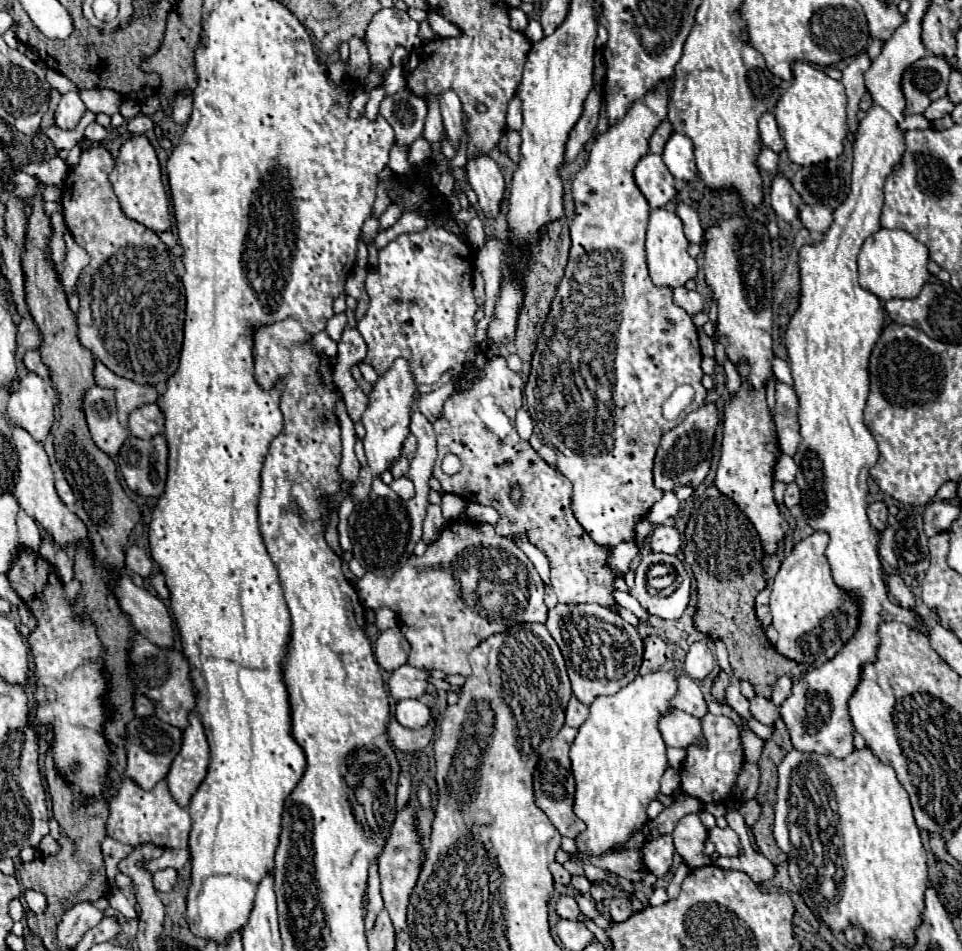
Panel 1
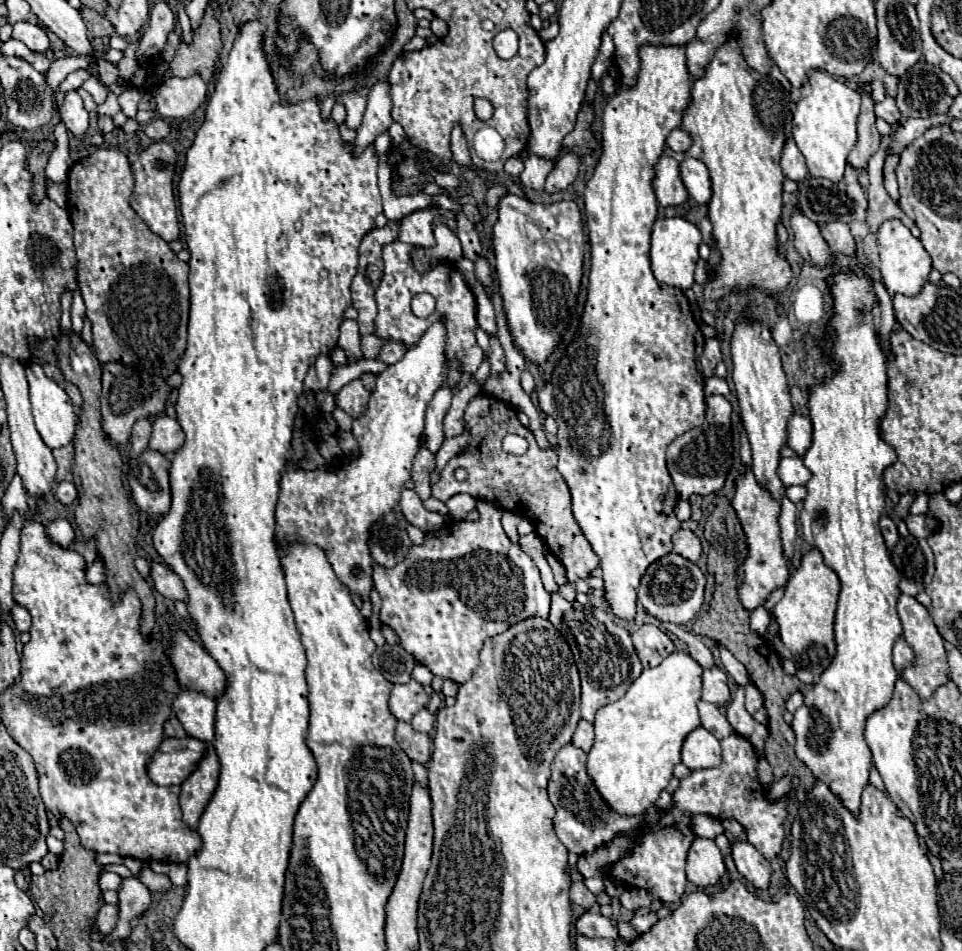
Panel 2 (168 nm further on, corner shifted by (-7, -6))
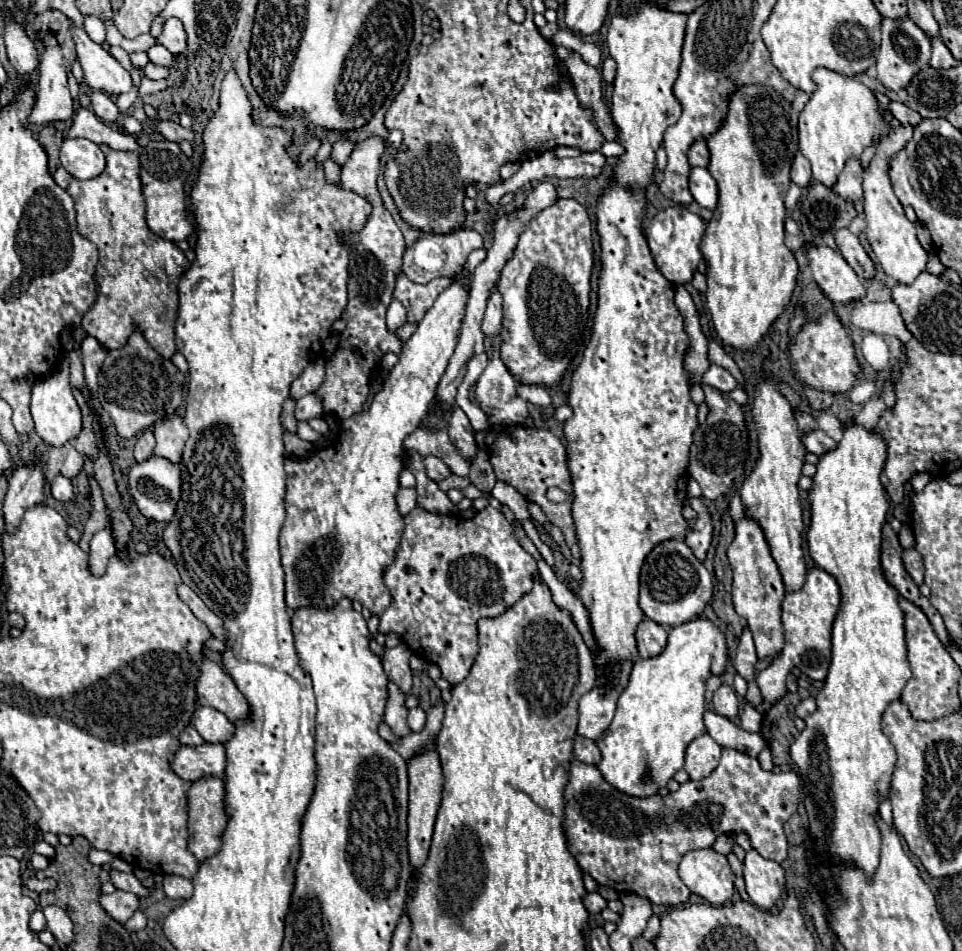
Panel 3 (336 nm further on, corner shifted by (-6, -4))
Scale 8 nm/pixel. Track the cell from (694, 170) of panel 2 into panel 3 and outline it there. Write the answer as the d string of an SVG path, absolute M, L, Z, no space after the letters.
M693 167L689 173L689 191L693 199L707 209L715 209L717 205L717 183L705 167Z

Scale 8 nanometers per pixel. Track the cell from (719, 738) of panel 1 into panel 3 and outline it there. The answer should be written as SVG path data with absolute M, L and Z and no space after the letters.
M725 747L717 769L709 777L699 781L689 779L669 797L673 799L673 807L671 813L665 813L665 797L653 795L645 799L635 799L625 793L621 795L603 779L603 775L595 765L573 759L569 765L569 779L565 785L565 819L563 819L563 831L567 835L567 847L571 855L577 859L581 869L591 873L591 877L599 885L607 885L617 893L637 893L657 905L681 905L689 899L691 891L677 873L679 861L687 851L711 847L715 837L721 833L745 831L751 839L753 849L761 857L777 863L781 863L787 857L789 845L785 839L783 825L797 811L801 799L799 775L795 771L785 771L777 775L771 771L763 771L757 759L737 749Z

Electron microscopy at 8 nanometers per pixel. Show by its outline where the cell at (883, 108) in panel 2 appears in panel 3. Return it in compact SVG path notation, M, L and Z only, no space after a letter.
M891 101L889 105L889 113L897 119L897 121L901 121L901 123L911 123L911 125L917 125L919 121L921 121L921 115L917 113L917 111L911 111L907 105L903 105L903 103L895 103L895 101Z

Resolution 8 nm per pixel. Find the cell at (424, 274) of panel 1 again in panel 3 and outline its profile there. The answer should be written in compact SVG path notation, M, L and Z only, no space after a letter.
M399 273L397 281L395 281L393 299L401 301L405 305L407 323L417 325L423 319L423 315L429 311L429 307L433 305L437 295L441 291L445 291L451 283L453 283L453 279L449 279L449 277L437 277L427 285L419 285L419 283L413 283L411 279L407 279L405 273Z

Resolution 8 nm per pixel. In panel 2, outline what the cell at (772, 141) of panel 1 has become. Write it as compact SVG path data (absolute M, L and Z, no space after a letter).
M792 139L786 141L786 145L784 145L784 153L782 153L780 165L782 165L784 175L786 175L788 179L796 181L796 183L802 181L802 179L808 175L806 159L804 159L804 155L798 151L798 147L796 147L796 143L794 143Z

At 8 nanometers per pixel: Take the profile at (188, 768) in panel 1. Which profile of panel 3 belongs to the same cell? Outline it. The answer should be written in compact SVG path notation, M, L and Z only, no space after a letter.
M209 775L193 781L187 791L187 825L189 825L189 851L199 859L207 859L221 847L221 833L227 823L227 815L223 813L225 807L225 785L221 777Z

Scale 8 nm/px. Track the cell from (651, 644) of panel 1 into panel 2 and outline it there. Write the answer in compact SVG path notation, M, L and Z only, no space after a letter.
M652 623L638 627L632 633L632 643L644 667L660 665L660 661L674 651L674 643L670 641L670 637Z

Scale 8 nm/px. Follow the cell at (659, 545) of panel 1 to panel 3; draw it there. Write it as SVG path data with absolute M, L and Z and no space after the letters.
M688 498L685 505L691 505L691 508L697 513L697 523L687 531L685 543L687 543L687 547L691 547L693 555L699 561L703 561L707 555L707 549L711 545L713 523L711 523L711 517L707 513L707 507L703 505L703 498Z

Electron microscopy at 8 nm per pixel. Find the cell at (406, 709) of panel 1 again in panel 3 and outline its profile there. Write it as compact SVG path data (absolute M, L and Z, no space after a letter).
M421 707L411 709L411 711L409 711L409 719L407 719L407 721L409 721L409 729L411 729L411 731L421 731L425 719L427 719L427 715L425 715L425 711L423 711Z

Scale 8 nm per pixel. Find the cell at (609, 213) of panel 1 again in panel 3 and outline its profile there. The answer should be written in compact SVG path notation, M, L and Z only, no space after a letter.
M641 5L639 13L631 13L629 17L621 17L621 15L613 15L611 19L611 29L607 35L607 47L611 57L617 61L617 75L613 81L613 97L611 97L611 119L613 125L617 129L617 143L625 149L615 163L615 175L611 179L611 183L605 187L605 191L599 195L597 199L597 233L599 233L599 241L601 241L601 271L599 271L599 281L597 281L597 311L593 317L593 333L591 339L587 343L585 355L579 363L579 367L573 371L571 377L571 389L567 393L567 405L573 409L573 415L563 423L563 435L565 435L565 449L567 449L567 465L569 465L569 473L571 473L571 481L573 481L573 519L575 519L575 527L577 527L577 539L579 539L579 547L581 547L581 571L583 571L583 581L581 581L581 591L579 597L585 603L585 607L589 609L591 615L591 627L593 627L593 635L599 643L599 651L595 657L597 667L605 667L605 663L613 663L613 661L623 661L623 659L633 659L637 661L637 647L635 647L635 629L637 625L643 621L643 611L637 603L639 599L639 571L643 567L645 557L663 541L667 539L685 539L687 533L687 521L681 515L683 503L687 499L687 457L689 457L689 445L691 445L691 435L697 429L699 421L697 421L697 405L693 403L689 391L691 391L691 375L687 375L687 369L683 367L683 359L687 355L687 347L689 347L689 339L687 339L687 331L685 331L685 323L683 323L683 315L679 313L679 309L675 307L675 285L669 283L659 271L657 265L651 257L647 239L641 231L641 221L645 217L645 191L647 187L653 183L653 171L655 171L655 151L663 145L663 135L667 131L667 127L675 125L677 119L681 117L681 103L679 99L675 99L673 95L673 85L675 79L679 75L679 65L681 65L681 49L683 49L683 37L685 37L685 23L687 23L687 15L677 15L671 11L661 9L659 5Z

